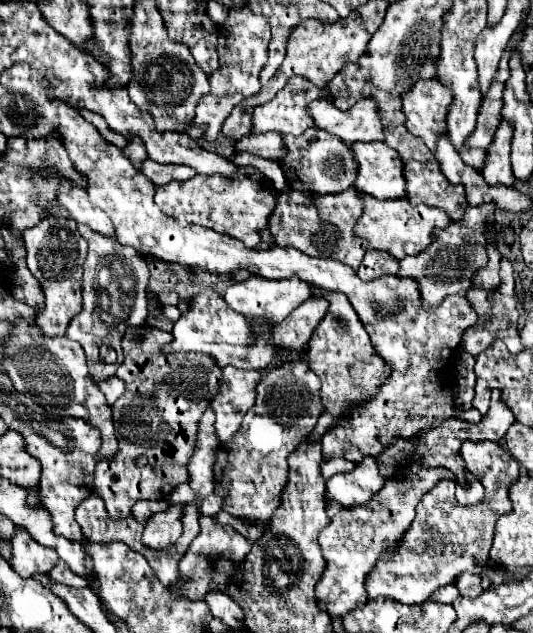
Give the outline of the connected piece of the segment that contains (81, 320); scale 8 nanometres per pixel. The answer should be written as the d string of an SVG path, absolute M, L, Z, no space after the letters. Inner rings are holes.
M77 224L77 230L87 238L89 242L89 254L85 260L83 268L83 310L69 322L67 326L67 338L77 340L85 354L87 362L91 368L93 378L105 380L111 376L113 366L107 366L99 358L99 346L107 344L113 346L121 354L121 334L127 326L127 318L137 316L137 324L143 324L145 318L149 316L147 310L147 282L149 282L149 268L145 258L137 252L131 250L131 246L119 246L115 238L95 234L83 224ZM141 318L141 322L139 322Z

